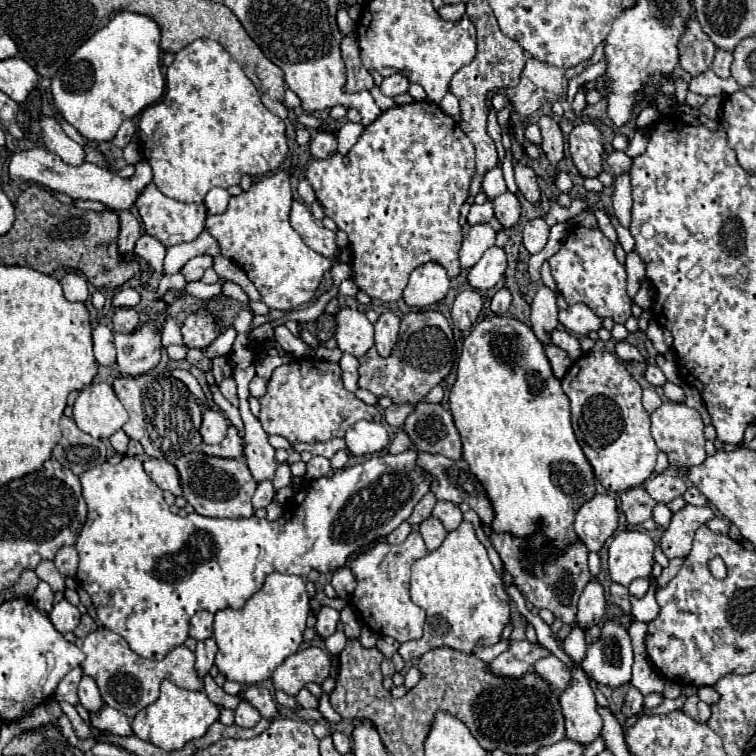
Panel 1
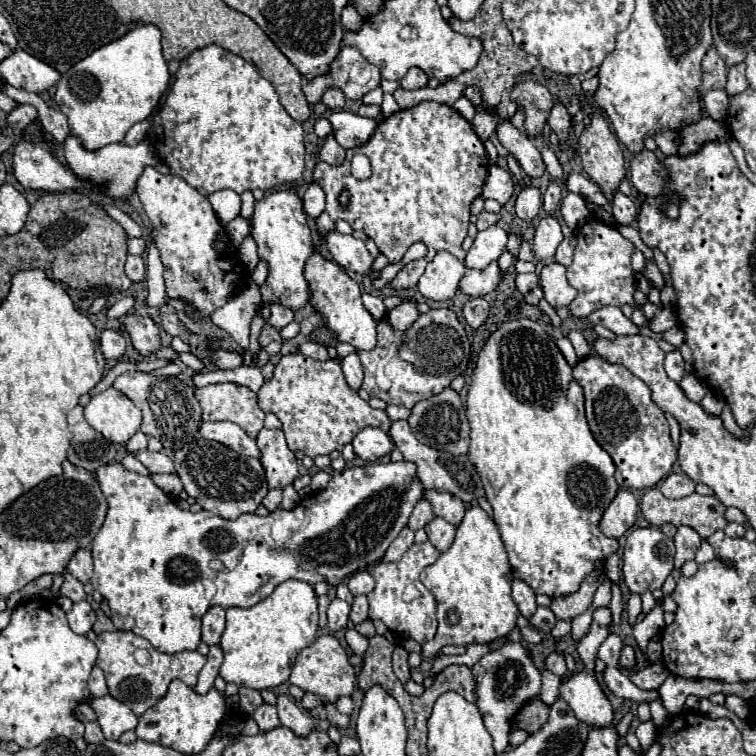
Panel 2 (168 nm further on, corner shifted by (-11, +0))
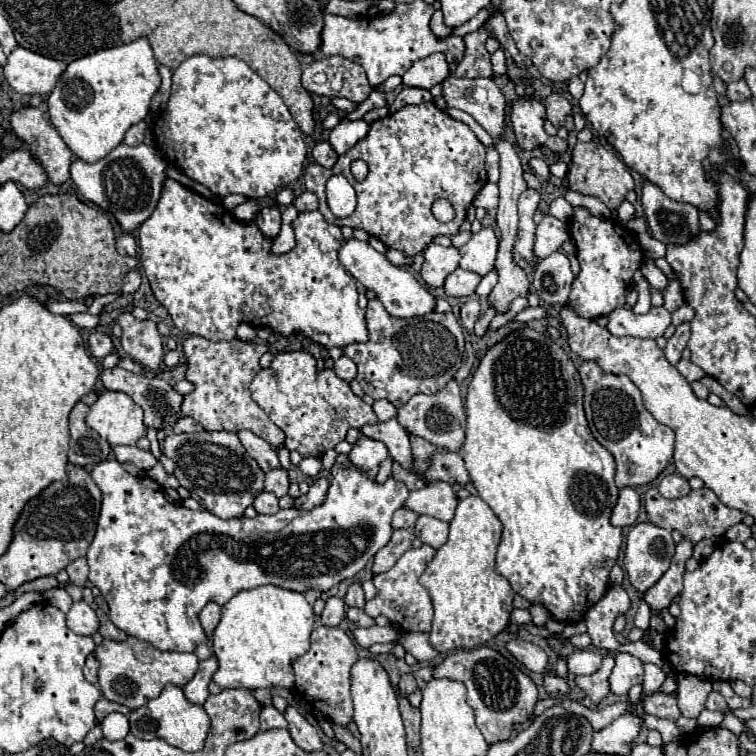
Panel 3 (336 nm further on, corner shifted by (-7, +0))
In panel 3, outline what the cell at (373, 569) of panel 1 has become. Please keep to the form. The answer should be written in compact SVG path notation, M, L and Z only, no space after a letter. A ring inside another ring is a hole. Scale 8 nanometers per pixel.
M422 544L420 548L410 548L408 552L402 554L402 558L382 574L374 574L372 582L378 588L378 594L366 602L366 614L372 618L386 616L392 624L400 624L404 632L430 632L430 622L432 622L432 604L428 604L428 592L420 586L418 578L420 572L428 566L436 550L428 544Z

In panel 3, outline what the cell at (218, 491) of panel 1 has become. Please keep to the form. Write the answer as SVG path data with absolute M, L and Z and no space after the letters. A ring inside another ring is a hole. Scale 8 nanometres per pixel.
M196 432L196 434L172 434L164 440L162 450L176 462L174 476L194 500L218 518L238 518L264 490L264 472L258 462L248 456L234 432Z

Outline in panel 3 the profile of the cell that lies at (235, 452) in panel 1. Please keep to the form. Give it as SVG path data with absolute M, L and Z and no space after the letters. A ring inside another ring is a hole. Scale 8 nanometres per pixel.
M190 336L184 342L188 360L186 378L194 384L194 392L184 396L182 412L204 426L204 430L250 430L256 436L278 448L284 442L284 432L270 422L264 410L250 398L250 382L262 370L258 360L268 352L268 344L254 342L212 342L202 336Z

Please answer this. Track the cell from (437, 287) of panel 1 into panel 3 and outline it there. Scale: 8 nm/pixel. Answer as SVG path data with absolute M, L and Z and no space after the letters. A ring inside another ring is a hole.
M430 244L424 252L424 266L420 276L430 288L442 288L446 276L458 268L458 262L460 254L454 246L444 248L440 244Z

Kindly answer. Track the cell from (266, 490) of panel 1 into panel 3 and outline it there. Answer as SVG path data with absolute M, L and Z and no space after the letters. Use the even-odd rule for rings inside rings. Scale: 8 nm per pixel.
M262 492L260 496L256 496L254 508L256 508L258 514L276 514L276 512L280 510L278 498L276 498L276 494L272 494L272 492Z

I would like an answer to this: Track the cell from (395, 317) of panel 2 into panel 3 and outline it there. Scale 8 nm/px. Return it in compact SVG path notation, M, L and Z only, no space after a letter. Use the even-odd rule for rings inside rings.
M356 238L346 240L342 244L340 252L338 252L338 260L362 286L376 292L378 300L384 304L384 308L388 310L390 316L394 316L394 318L414 318L414 316L424 316L424 314L434 310L434 302L436 302L434 296L422 284L418 284L414 274L408 268L392 266L384 258L384 254L376 252L368 242L360 242Z

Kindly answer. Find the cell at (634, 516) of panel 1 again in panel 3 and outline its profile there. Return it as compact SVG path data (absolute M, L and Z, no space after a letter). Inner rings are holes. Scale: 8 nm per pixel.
M650 488L644 494L644 508L646 508L648 520L654 526L660 526L660 528L666 528L666 530L678 530L690 542L698 542L700 538L722 536L732 524L738 524L744 516L740 510L732 510L732 508L724 506L710 488L692 490L688 496L676 498L676 500L668 500L668 498L660 496L660 492L656 488Z

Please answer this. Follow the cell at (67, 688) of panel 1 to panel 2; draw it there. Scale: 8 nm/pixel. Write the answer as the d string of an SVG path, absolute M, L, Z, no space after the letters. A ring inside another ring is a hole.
M112 696L94 698L90 706L98 714L98 724L102 726L102 732L108 740L118 740L126 730L134 730L138 724L134 712Z

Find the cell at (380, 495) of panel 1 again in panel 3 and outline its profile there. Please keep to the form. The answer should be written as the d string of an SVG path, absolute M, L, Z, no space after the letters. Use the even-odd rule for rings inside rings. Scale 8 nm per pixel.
M116 460L96 464L90 474L102 490L102 510L96 536L86 552L90 566L88 580L108 602L108 616L116 628L168 652L194 652L198 644L208 640L198 620L200 610L208 602L224 606L238 592L264 584L296 592L306 592L310 588L324 592L342 580L354 578L368 560L390 542L392 516L410 496L408 486L394 476L388 476L386 482L378 484L358 468L340 468L330 482L326 500L312 510L288 508L278 510L272 516L258 514L256 518L240 516L222 520L208 510L194 512L168 502L158 482L148 476L136 478L128 474Z

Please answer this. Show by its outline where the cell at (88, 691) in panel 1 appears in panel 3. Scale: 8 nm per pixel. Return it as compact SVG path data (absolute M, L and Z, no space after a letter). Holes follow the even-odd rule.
M92 654L86 658L84 678L86 678L90 684L96 684L96 682L98 682L98 662L96 662L96 658L94 658Z

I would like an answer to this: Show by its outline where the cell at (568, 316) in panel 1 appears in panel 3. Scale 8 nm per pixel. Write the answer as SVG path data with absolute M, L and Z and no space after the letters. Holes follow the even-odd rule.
M616 308L608 314L608 332L614 336L658 338L670 326L670 312L666 308L650 308L648 314L638 316L626 308Z

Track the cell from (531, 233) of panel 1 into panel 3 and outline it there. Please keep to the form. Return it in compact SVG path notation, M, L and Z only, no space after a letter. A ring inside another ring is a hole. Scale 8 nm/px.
M546 214L542 222L536 228L536 242L534 242L534 254L538 258L546 258L562 248L562 244L570 238L568 224Z

